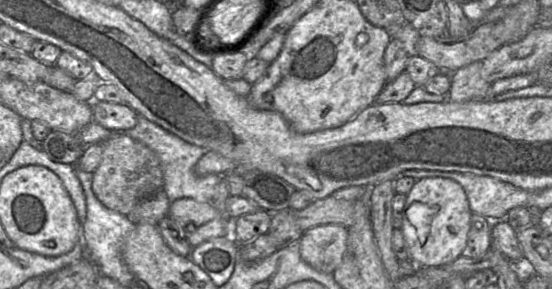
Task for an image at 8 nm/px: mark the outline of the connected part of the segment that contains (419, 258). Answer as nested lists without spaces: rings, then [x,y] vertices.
[[[429,177],[416,180],[402,211],[402,234],[409,257],[419,267],[440,267],[455,261],[467,244],[472,212],[466,193],[456,181]]]

